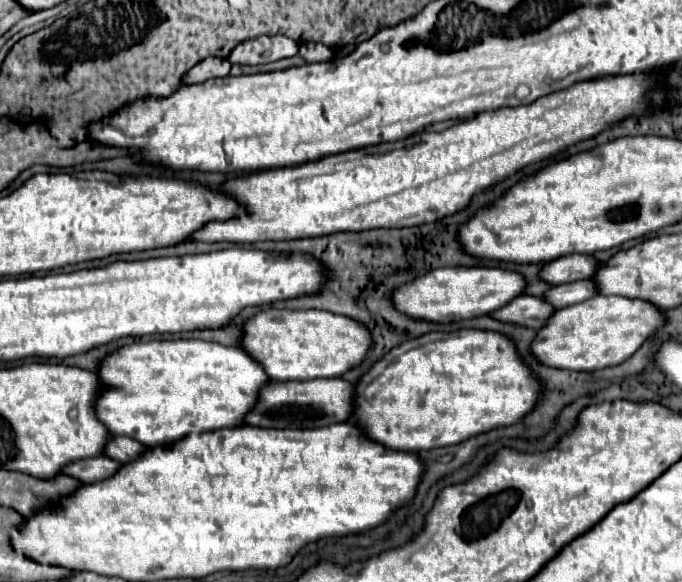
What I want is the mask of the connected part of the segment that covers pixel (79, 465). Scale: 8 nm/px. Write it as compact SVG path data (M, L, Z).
M98 456L98 458L84 458L82 462L72 462L70 466L66 466L62 474L78 478L82 484L92 484L92 482L100 482L112 476L118 468L120 468L118 462L106 456Z

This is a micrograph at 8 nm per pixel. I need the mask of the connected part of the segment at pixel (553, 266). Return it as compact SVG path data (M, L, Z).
M570 254L566 258L556 258L554 262L548 262L540 270L540 280L544 280L550 286L576 282L592 278L596 272L596 260L592 256L584 254Z

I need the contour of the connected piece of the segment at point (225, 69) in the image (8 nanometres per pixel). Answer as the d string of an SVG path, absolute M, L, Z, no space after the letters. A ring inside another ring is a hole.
M206 58L202 62L198 62L198 66L194 66L192 70L188 70L182 76L182 84L202 84L210 78L216 76L226 76L230 74L230 62L226 58Z

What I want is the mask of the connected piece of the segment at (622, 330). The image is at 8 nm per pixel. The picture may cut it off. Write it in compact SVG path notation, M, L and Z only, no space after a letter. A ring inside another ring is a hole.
M596 296L586 302L556 310L554 316L536 332L530 344L532 356L550 368L594 372L616 366L630 358L642 342L664 324L662 310L644 300L628 300L622 296Z

